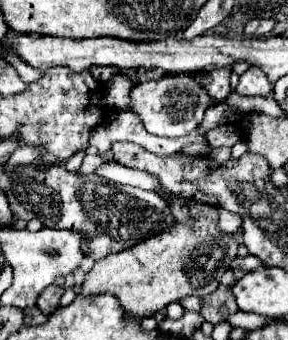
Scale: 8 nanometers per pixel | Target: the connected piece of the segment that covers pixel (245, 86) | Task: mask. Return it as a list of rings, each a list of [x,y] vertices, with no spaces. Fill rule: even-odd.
[[[249,67],[241,77],[239,85],[235,87],[235,93],[239,95],[267,95],[271,91],[271,83],[267,81],[265,73],[257,67]]]

